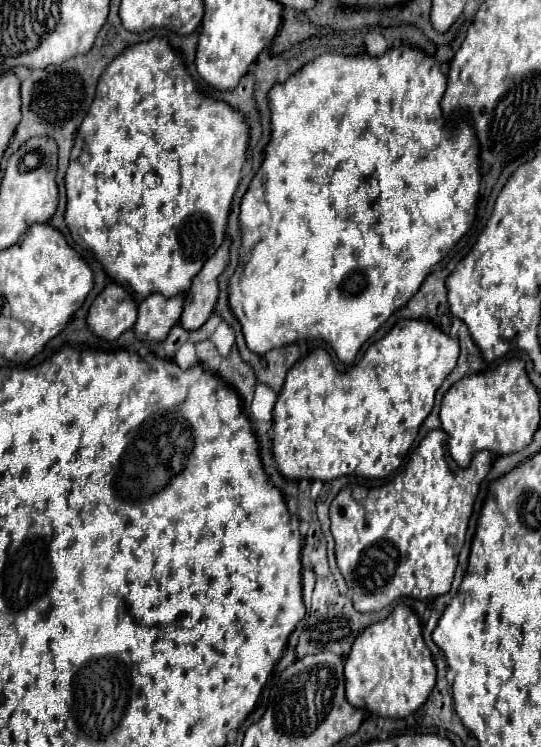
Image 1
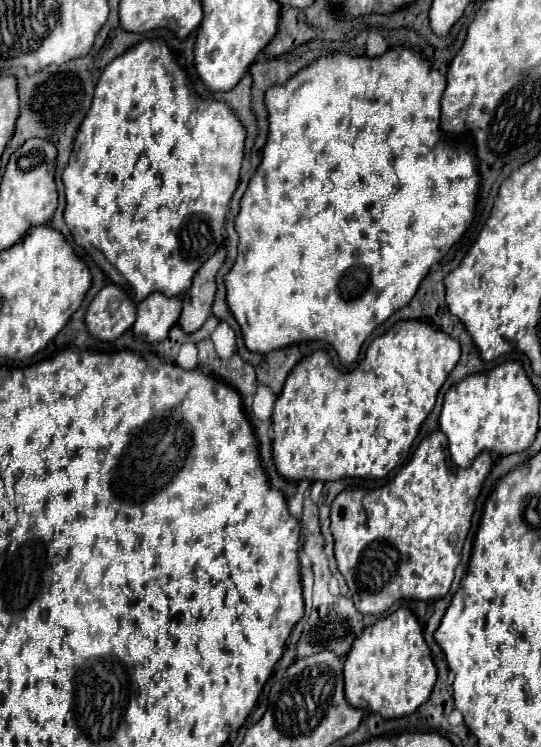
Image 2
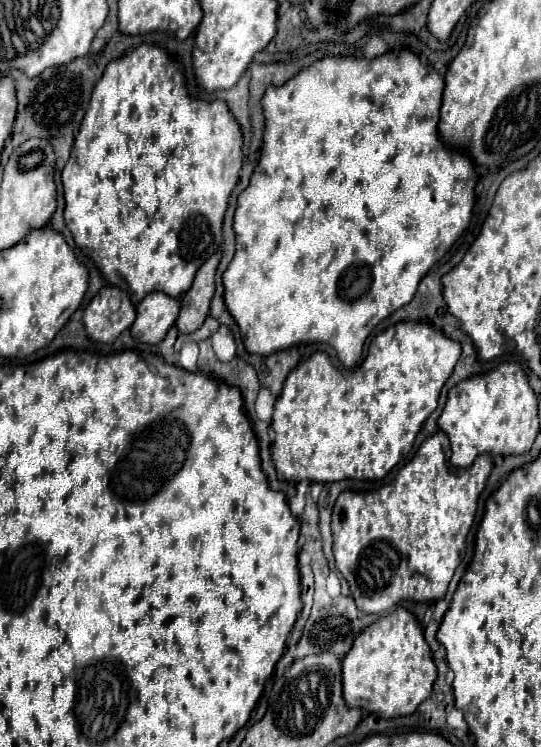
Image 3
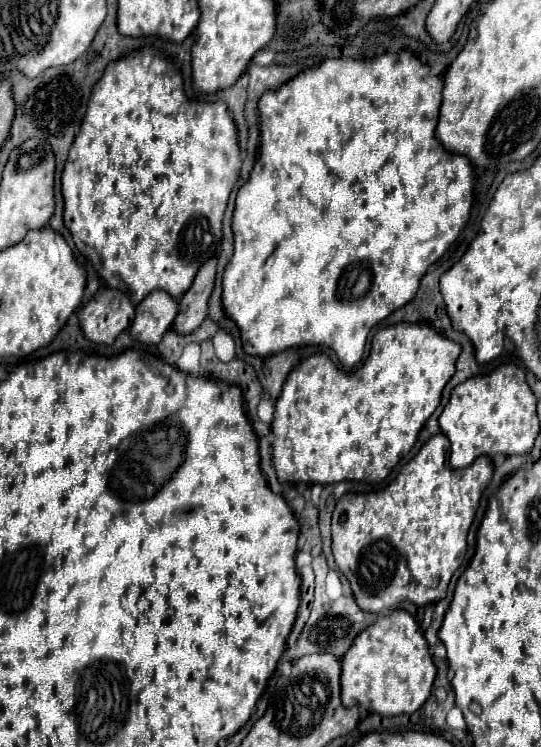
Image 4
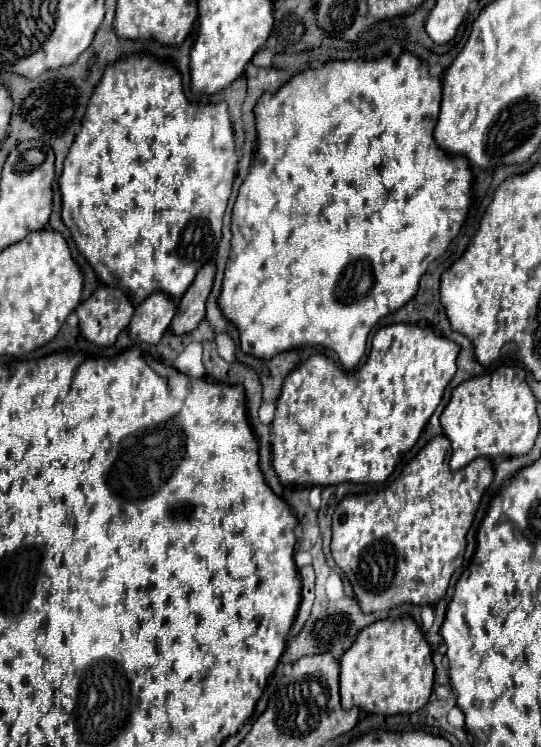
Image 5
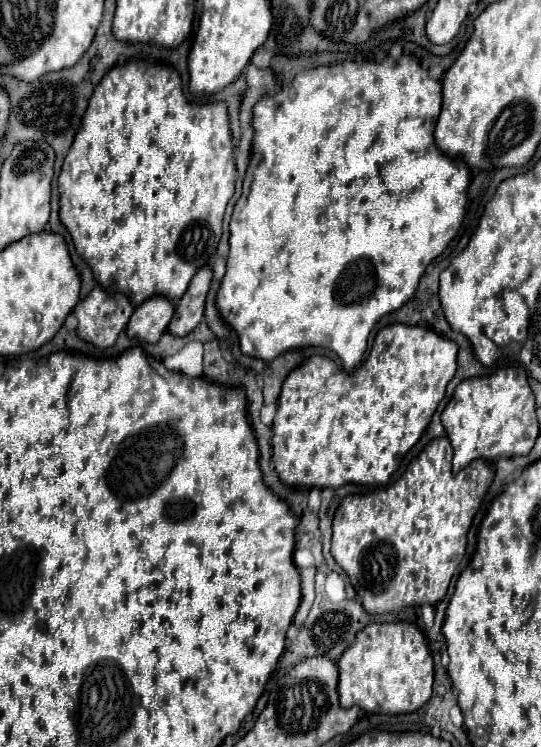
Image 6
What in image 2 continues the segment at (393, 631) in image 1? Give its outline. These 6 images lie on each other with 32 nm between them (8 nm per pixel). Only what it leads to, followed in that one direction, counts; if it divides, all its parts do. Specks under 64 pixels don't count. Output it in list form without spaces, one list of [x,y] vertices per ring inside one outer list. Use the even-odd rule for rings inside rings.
[[[398,608],[368,626],[352,644],[344,660],[344,696],[354,708],[400,718],[412,714],[428,700],[436,682],[436,666],[422,636],[422,626],[408,608]]]

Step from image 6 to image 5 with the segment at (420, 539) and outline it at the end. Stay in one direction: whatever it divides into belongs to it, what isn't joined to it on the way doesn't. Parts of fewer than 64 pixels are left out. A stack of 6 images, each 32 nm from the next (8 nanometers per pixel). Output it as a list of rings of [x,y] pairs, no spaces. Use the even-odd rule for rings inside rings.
[[[436,436],[390,486],[370,494],[350,494],[338,504],[332,518],[332,556],[346,572],[364,612],[386,612],[400,604],[436,604],[446,596],[450,578],[464,558],[466,532],[474,520],[484,490],[494,478],[490,460],[472,460],[470,466],[452,472],[450,458],[450,440],[446,436]]]

